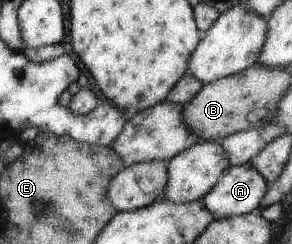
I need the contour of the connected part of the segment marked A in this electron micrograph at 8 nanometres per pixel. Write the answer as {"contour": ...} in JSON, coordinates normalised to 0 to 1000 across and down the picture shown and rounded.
{"contour":[[[856,664],[788,680],[695,807],[695,836],[736,898],[846,877],[890,848],[921,758]]]}

